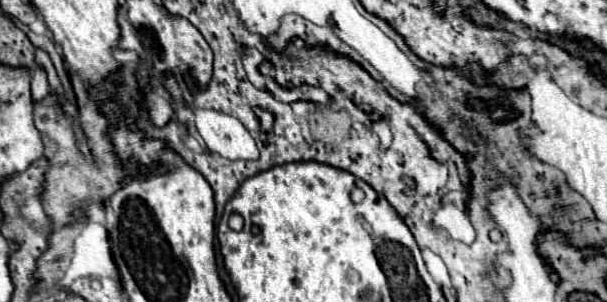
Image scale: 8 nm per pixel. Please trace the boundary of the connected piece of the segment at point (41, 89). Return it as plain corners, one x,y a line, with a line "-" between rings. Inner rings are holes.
34,67
32,71
32,97
34,101
42,99
48,95
48,77
42,67

